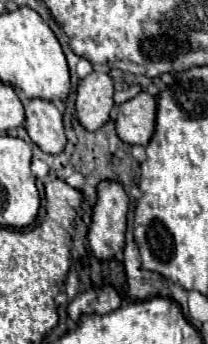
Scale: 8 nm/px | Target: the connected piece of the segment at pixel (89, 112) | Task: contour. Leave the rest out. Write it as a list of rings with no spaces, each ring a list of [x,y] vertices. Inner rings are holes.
[[[91,72],[77,86],[75,110],[79,124],[95,132],[99,130],[111,114],[113,108],[113,80],[105,72]]]

